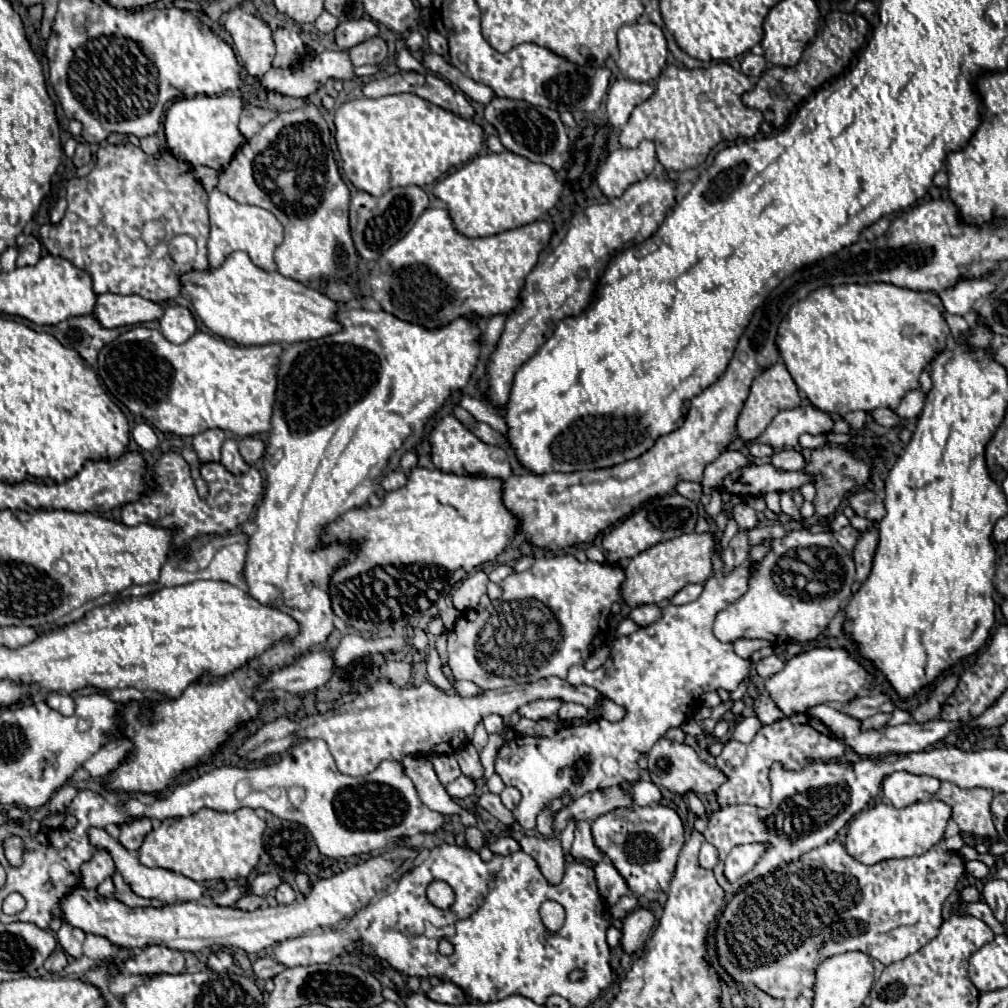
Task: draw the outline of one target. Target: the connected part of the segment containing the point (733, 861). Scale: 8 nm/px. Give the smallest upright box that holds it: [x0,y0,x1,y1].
[726,844,764,882]

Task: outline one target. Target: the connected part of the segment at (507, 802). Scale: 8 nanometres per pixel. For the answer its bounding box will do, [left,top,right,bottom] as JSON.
[500,788,520,810]

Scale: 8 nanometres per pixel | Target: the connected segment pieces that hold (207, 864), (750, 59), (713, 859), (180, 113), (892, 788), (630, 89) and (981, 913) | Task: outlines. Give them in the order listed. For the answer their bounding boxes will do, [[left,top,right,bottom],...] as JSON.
[[138,808,266,882],[740,52,766,78],[700,842,718,868],[164,94,244,170],[882,772,940,808],[606,78,654,128],[960,902,1004,934]]

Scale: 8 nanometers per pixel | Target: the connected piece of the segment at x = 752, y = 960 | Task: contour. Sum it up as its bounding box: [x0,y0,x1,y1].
[714,840,964,1000]

